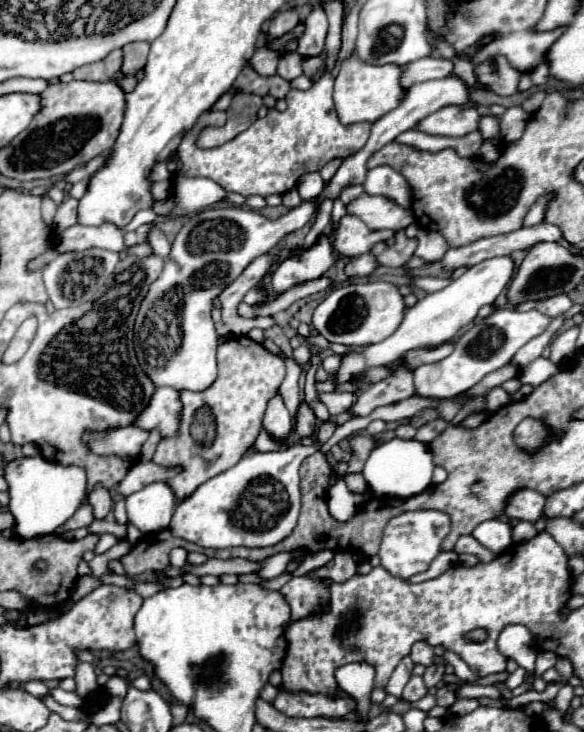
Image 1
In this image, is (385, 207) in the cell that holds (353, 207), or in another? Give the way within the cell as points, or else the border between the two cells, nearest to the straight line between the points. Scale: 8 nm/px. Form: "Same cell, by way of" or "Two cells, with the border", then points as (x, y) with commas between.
Same cell, by way of (369, 208)

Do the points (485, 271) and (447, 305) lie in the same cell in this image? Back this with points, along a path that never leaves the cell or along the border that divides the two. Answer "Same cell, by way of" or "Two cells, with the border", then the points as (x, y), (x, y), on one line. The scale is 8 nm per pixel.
Same cell, by way of (467, 288)

